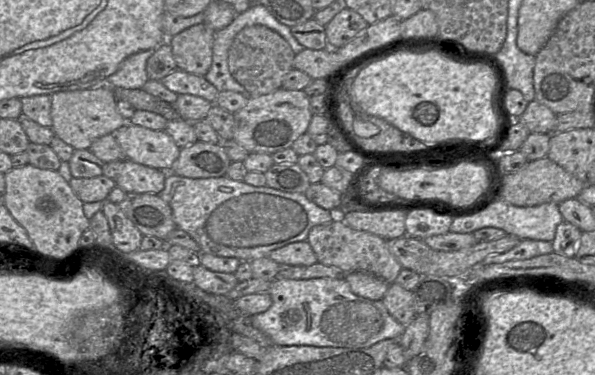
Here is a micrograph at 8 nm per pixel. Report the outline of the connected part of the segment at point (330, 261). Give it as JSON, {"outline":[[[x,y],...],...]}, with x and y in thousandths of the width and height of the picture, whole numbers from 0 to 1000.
{"outline":[[[561,573],[561,587],[555,595],[523,608],[516,643],[533,680],[534,699],[568,712],[578,733],[612,723],[645,744],[654,757],[664,755],[676,709],[650,661],[650,640],[630,624],[590,608],[580,597],[578,573]]]}

